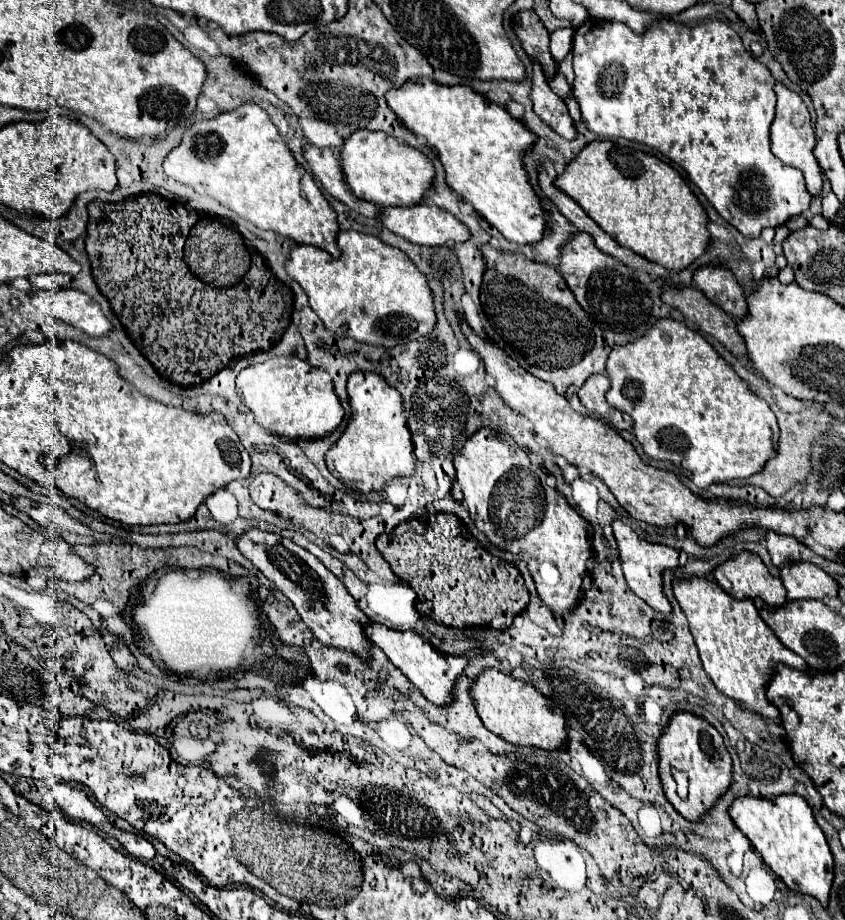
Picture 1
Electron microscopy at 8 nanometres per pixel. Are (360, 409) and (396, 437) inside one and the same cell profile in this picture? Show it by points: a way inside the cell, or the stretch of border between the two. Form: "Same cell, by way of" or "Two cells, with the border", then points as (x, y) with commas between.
Same cell, by way of (369, 402)

